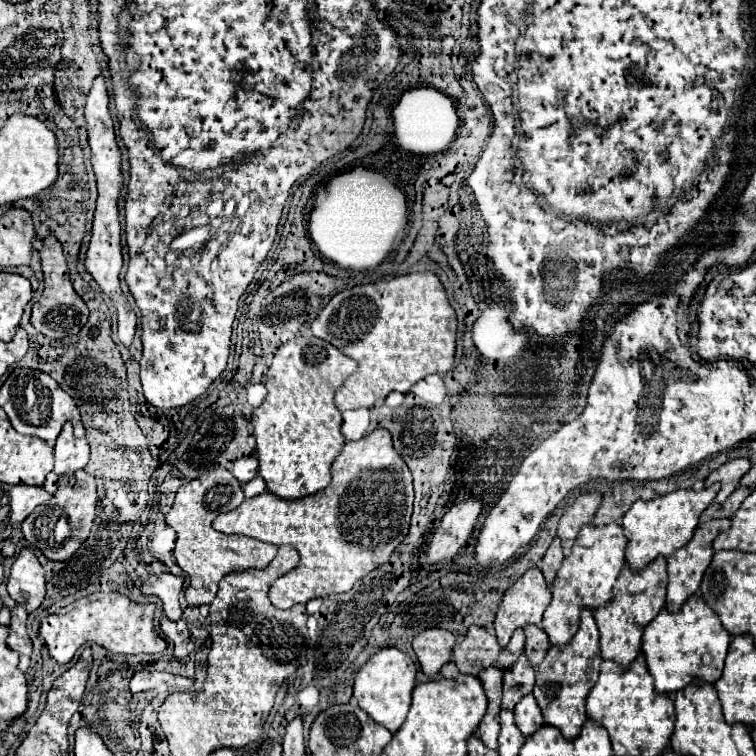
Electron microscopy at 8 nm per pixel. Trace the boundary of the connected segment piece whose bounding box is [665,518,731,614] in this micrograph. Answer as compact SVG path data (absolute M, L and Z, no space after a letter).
M723 518L723 520L709 520L705 524L699 524L691 542L683 548L679 548L673 556L667 558L667 574L669 574L669 584L667 584L667 604L665 608L669 612L679 612L681 606L685 604L685 600L689 596L693 596L697 590L699 590L699 584L701 584L701 578L707 570L707 566L711 564L711 558L713 558L713 548L711 548L711 542L723 532L729 528L729 520Z

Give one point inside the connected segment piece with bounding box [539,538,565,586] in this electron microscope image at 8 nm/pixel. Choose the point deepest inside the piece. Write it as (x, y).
(554, 556)

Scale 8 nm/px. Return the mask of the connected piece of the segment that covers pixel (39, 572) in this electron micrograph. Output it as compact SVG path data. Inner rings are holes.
M23 548L13 562L9 580L7 580L9 596L15 602L25 602L29 610L37 610L45 598L45 580L43 566L31 548ZM33 600L33 604L31 604Z

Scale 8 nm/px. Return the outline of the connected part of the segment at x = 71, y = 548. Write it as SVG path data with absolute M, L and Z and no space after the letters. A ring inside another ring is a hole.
M83 470L75 472L73 476L61 476L59 488L47 504L37 506L21 524L23 536L35 548L43 552L53 562L63 562L71 558L79 546L87 540L91 532L91 524L95 518L95 504L97 504L97 490L95 478Z

